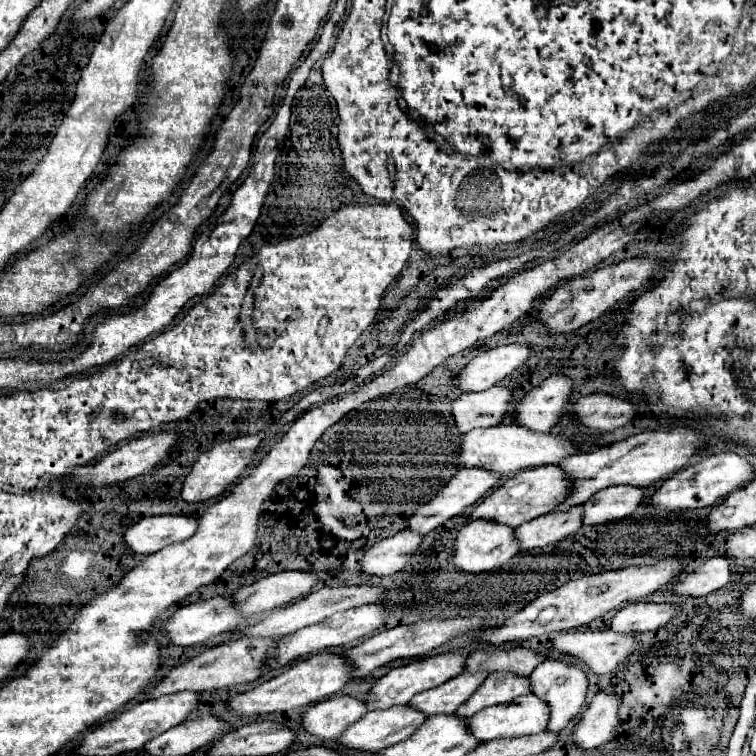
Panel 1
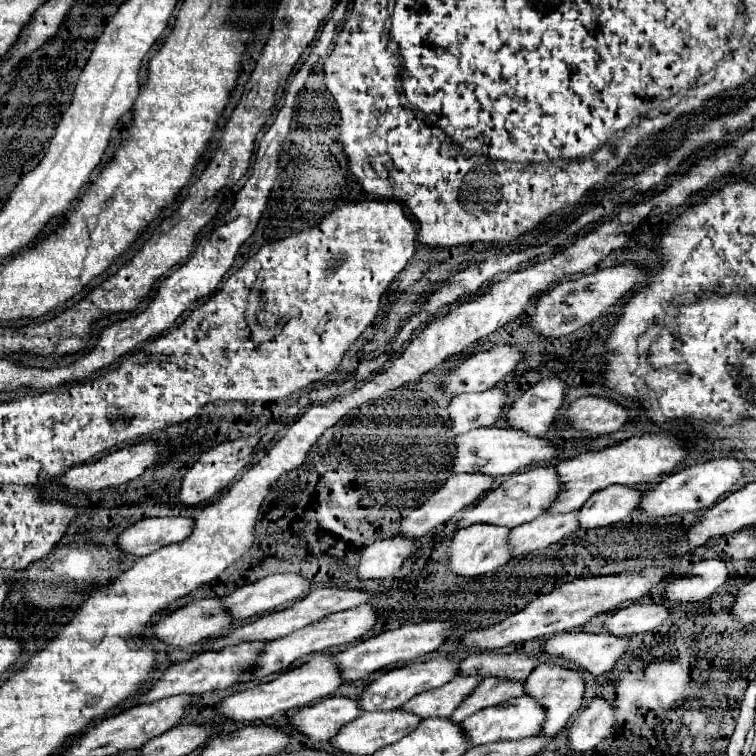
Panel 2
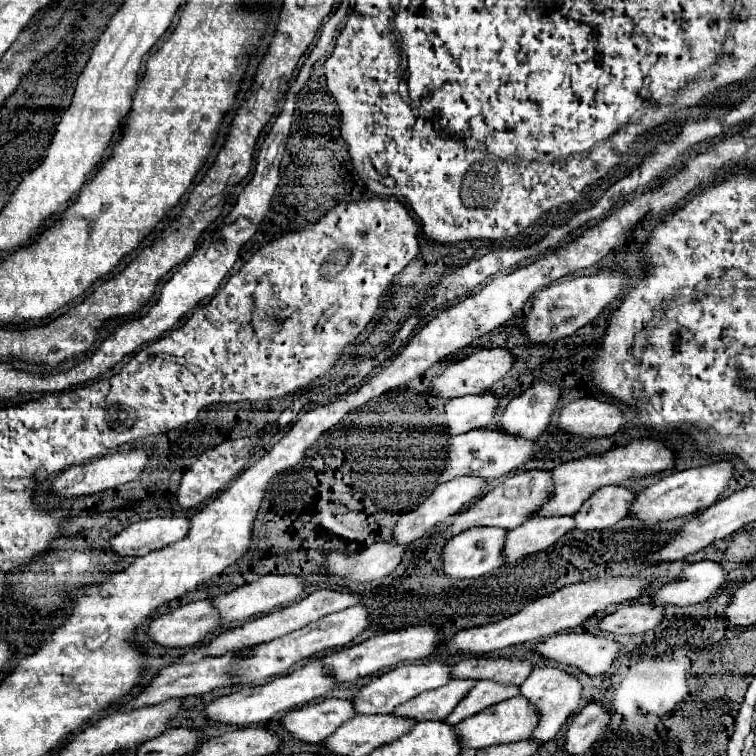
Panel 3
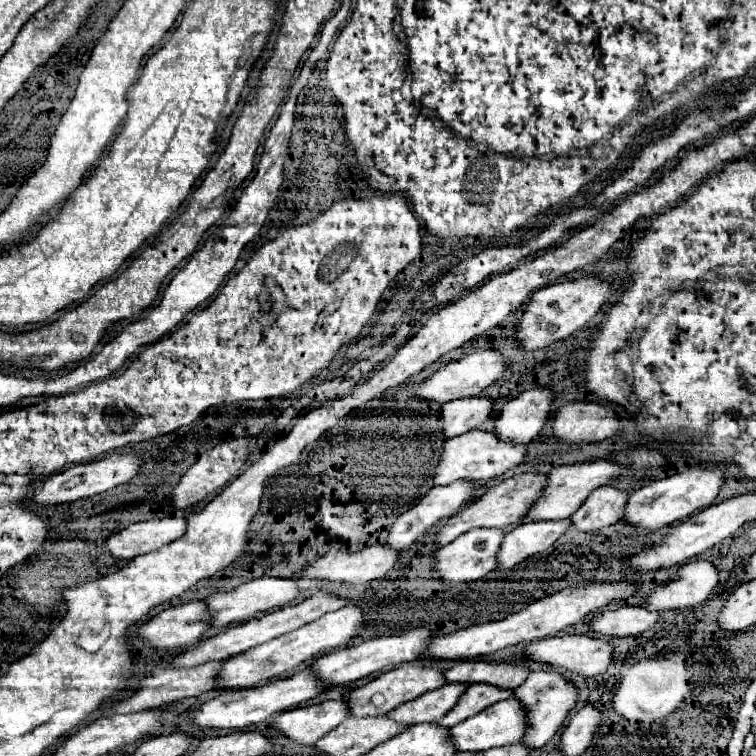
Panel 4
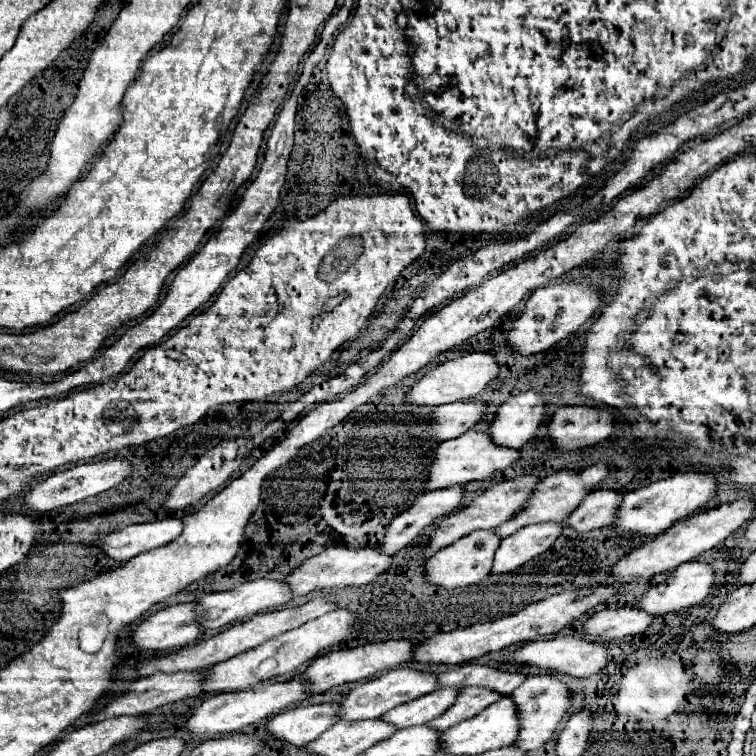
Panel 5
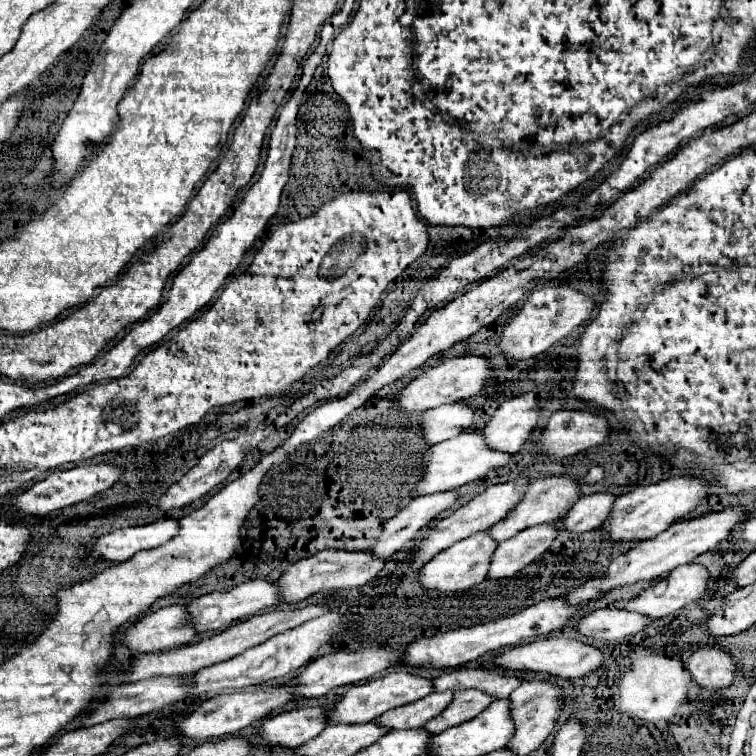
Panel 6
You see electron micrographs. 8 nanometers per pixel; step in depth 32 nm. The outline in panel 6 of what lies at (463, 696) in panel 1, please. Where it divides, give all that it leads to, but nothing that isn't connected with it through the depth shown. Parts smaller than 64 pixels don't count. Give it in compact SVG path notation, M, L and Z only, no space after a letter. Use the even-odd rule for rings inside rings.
M434 692L426 698L412 702L408 706L400 706L396 710L388 710L382 716L378 716L374 722L388 728L388 730L410 730L410 728L422 728L428 720L440 714L448 704L452 702L452 692Z

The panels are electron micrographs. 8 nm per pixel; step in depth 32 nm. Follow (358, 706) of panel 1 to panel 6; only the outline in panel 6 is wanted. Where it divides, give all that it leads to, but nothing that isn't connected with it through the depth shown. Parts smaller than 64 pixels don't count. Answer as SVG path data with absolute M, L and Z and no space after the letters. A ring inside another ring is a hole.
M294 708L288 712L280 712L276 716L264 718L256 726L256 734L268 746L286 746L296 748L316 738L328 720L324 720L324 708Z

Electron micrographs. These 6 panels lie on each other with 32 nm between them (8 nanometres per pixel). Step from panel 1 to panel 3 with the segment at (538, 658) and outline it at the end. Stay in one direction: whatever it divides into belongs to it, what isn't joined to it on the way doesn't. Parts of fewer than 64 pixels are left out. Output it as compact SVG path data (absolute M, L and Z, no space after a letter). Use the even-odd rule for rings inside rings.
M464 656L452 666L452 678L494 680L498 684L520 686L530 674L530 662L518 658L490 658L490 656Z

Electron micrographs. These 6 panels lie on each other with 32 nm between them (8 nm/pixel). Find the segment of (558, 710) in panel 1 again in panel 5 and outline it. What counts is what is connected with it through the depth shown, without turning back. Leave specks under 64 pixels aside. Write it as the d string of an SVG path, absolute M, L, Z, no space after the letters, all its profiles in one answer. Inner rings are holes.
M540 674L526 678L510 696L516 704L518 710L518 722L520 722L520 732L518 738L514 740L514 746L520 748L522 752L538 750L544 746L544 742L554 734L558 722L562 720L564 712L572 704L572 696L566 692L566 686L554 676L554 674Z

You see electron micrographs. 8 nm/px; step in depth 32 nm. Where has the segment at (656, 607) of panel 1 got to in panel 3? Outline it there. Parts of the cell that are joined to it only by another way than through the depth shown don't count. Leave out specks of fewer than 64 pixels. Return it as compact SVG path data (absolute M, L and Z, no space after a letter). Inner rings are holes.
M624 604L616 612L604 614L598 628L606 634L644 634L652 630L664 616L664 610L650 604Z

